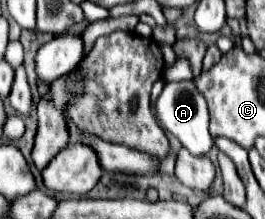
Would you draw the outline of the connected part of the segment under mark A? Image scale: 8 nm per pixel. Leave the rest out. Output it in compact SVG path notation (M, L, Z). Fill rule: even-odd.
M181 81L181 83L165 83L161 97L157 99L157 115L167 131L171 131L181 145L195 157L203 157L213 147L213 137L209 135L209 111L201 97L201 93L195 89L193 81Z

